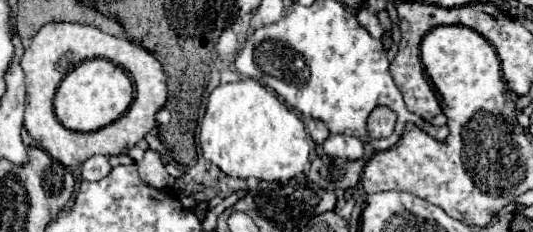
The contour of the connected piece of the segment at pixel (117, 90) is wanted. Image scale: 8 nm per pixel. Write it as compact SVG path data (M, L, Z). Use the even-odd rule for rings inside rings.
M90 59L80 63L74 71L70 71L64 77L54 97L54 109L56 117L66 129L96 131L116 121L128 109L132 97L134 97L134 87L126 71L122 71L108 59Z

